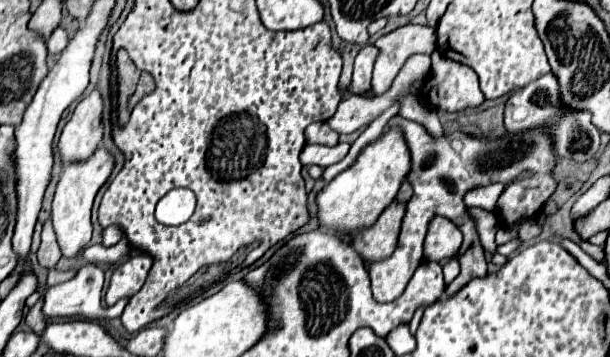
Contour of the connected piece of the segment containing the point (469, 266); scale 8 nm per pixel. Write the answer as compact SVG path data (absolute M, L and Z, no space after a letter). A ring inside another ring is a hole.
M394 115L388 121L386 131L392 127L402 129L404 139L410 147L412 169L406 179L410 181L414 195L410 197L406 205L406 215L402 219L400 241L396 251L392 253L392 257L370 265L370 281L372 281L374 299L380 303L388 303L398 299L404 293L410 281L410 275L414 275L416 267L422 261L422 243L424 243L424 259L428 261L452 259L456 257L460 249L458 253L460 273L456 281L450 283L450 289L446 291L446 295L454 295L470 279L486 275L484 247L478 239L474 221L466 215L466 205L462 201L462 195L476 185L488 185L496 181L508 183L506 195L500 195L500 201L498 201L498 209L496 209L498 217L502 217L504 221L516 221L522 215L536 215L556 189L556 181L552 181L550 177L550 169L554 167L552 143L548 141L548 135L542 129L524 131L524 133L506 133L500 139L482 141L464 133L452 133L452 135L444 135L442 139L434 139L424 125L416 121L408 121L400 115ZM522 171L534 171L536 177L528 177L524 181L514 183ZM434 215L444 215L444 217L434 217ZM424 235L426 235L426 241L424 241ZM462 235L464 235L464 243L462 243Z

